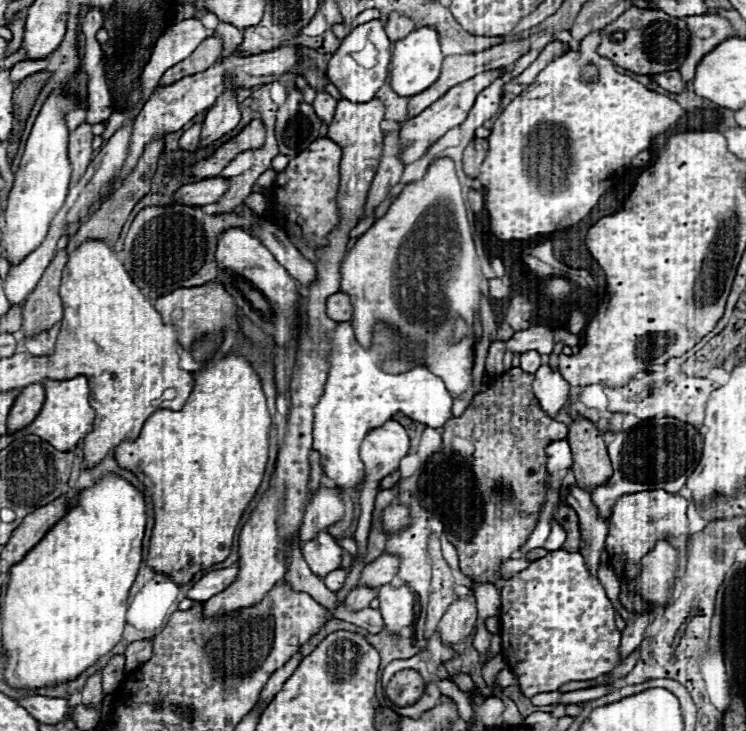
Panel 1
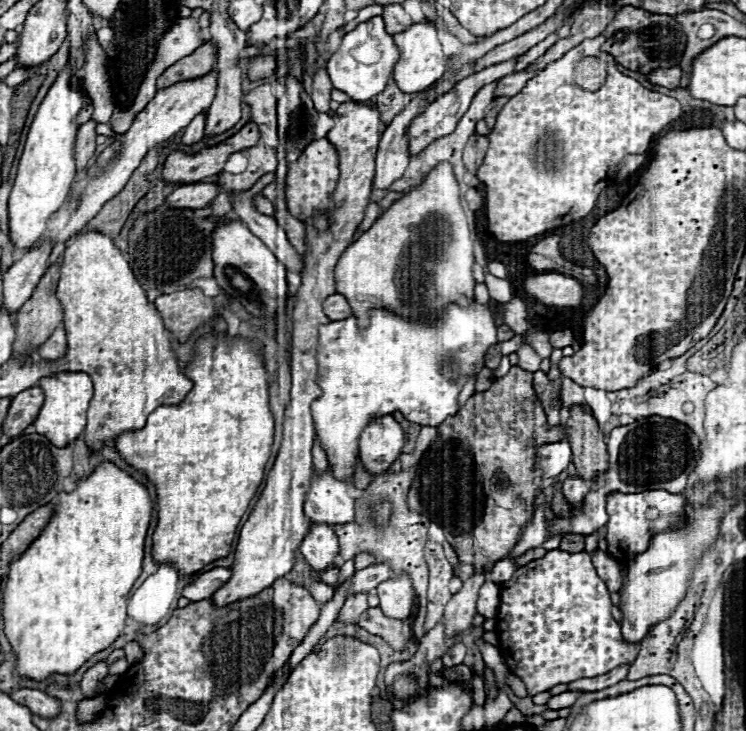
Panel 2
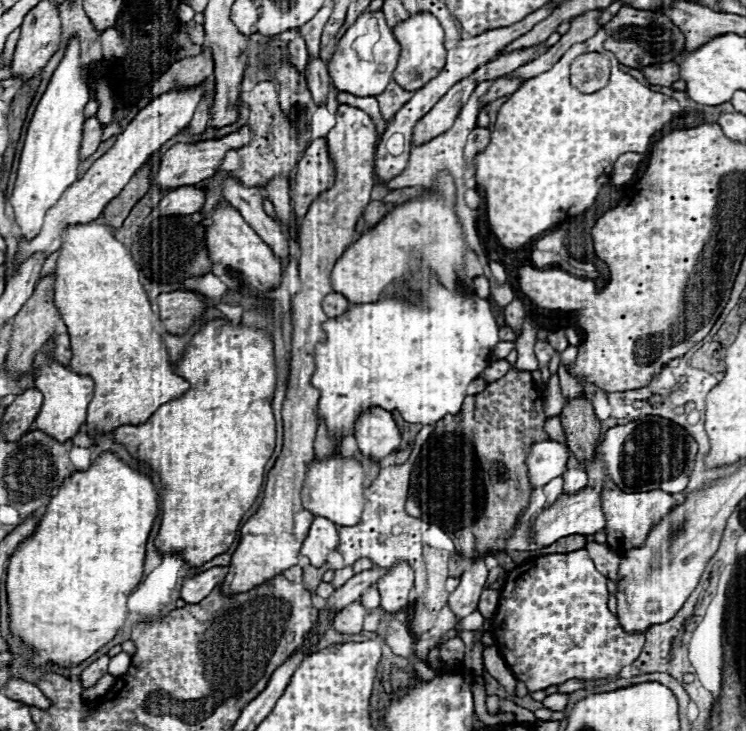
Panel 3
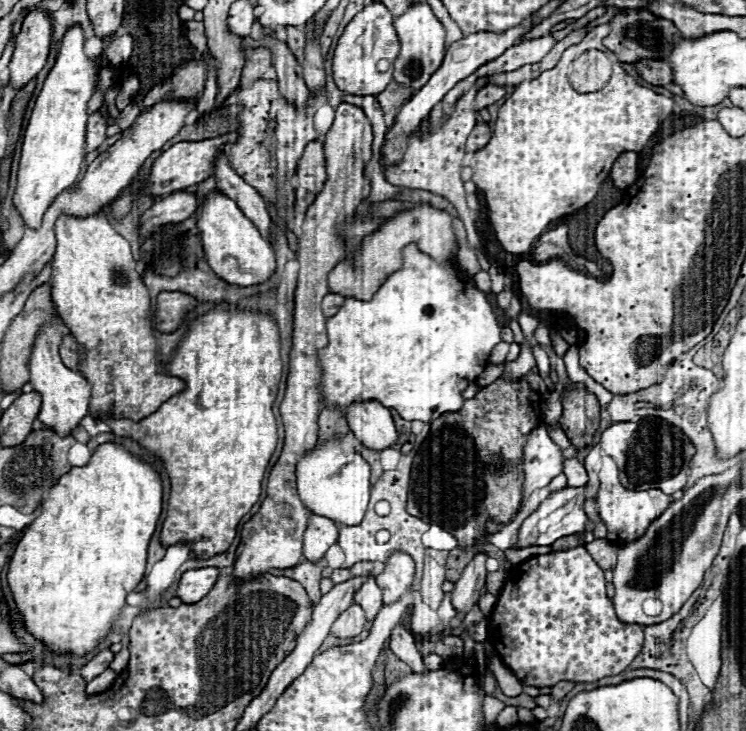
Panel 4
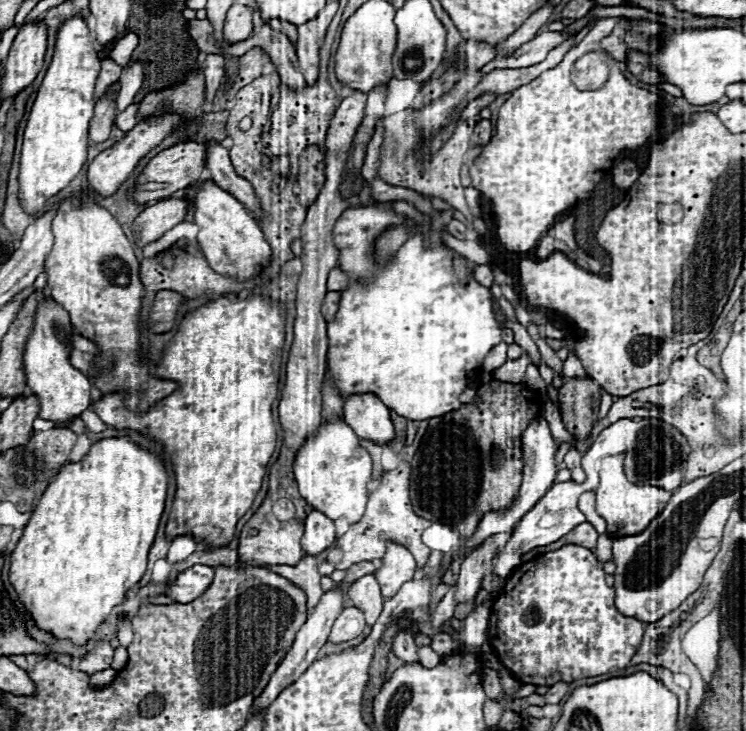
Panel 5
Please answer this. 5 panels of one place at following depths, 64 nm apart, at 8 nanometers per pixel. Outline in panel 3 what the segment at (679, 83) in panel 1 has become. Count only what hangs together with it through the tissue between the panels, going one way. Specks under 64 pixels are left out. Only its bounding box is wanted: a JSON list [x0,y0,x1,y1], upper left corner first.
[642,62,680,86]

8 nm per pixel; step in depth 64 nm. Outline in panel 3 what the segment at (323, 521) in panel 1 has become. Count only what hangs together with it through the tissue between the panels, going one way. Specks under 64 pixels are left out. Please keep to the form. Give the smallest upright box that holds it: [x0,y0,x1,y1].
[302,456,364,526]

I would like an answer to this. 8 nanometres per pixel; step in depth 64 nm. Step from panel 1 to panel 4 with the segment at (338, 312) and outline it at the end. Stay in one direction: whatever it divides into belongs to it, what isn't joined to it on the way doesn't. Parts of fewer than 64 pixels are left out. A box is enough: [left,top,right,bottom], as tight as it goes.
[322,294,344,318]

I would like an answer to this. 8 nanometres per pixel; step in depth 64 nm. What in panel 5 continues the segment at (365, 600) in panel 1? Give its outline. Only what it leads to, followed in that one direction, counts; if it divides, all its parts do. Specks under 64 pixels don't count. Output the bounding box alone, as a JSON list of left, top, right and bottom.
[328,606,366,644]

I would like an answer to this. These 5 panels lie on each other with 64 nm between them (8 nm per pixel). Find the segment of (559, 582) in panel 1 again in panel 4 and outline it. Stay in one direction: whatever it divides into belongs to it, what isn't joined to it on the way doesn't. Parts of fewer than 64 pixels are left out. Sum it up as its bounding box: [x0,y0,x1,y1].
[488,546,644,688]

